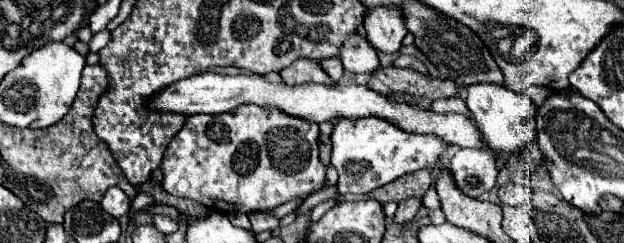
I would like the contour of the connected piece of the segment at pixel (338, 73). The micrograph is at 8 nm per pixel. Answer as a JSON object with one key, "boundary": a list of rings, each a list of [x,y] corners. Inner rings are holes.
{"boundary":[[[325,58],[325,60],[321,60],[319,64],[321,64],[321,68],[331,76],[333,82],[339,82],[339,80],[341,80],[341,76],[343,76],[343,64],[341,64],[339,58]]]}

